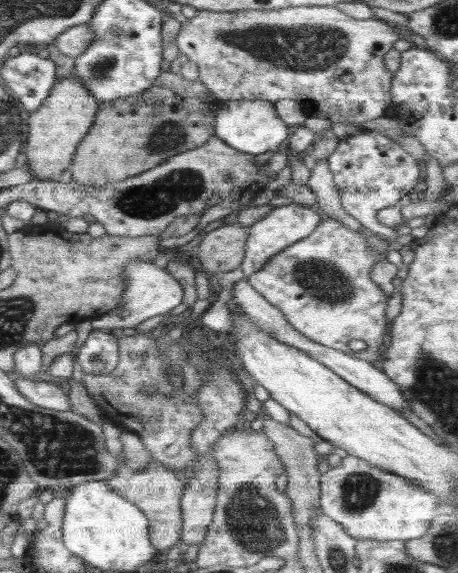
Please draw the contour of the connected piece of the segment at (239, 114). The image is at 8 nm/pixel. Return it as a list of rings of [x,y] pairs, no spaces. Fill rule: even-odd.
[[[235,100],[223,101],[220,105],[221,109],[217,112],[215,118],[215,136],[220,138],[225,144],[228,144],[231,148],[239,150],[242,153],[253,155],[263,154],[267,152],[267,150],[275,152],[278,149],[283,149],[287,136],[289,136],[289,125],[285,124],[285,122],[279,118],[273,104],[259,100]]]

